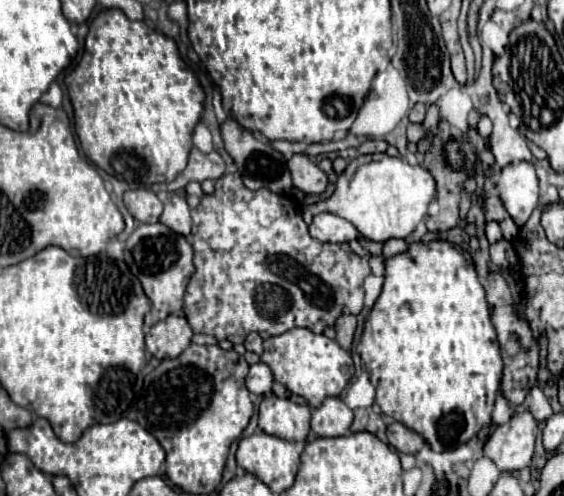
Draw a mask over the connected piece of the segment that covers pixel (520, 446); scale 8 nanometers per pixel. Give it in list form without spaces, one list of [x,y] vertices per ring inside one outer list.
[[[520,411],[520,413],[512,415],[512,419],[508,423],[498,425],[494,429],[494,433],[484,443],[484,455],[490,457],[500,471],[518,471],[518,469],[524,469],[524,467],[530,465],[532,455],[534,455],[536,429],[538,429],[538,423],[532,417],[532,413],[530,411]]]

